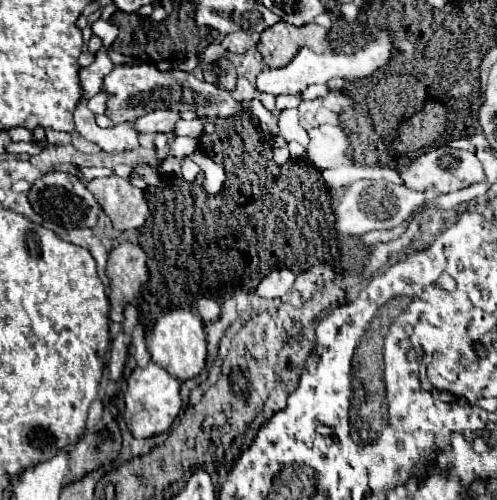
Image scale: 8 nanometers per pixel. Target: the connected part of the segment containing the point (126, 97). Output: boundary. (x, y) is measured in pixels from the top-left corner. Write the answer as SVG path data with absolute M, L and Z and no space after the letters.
M142 63L142 69L136 69L136 75L106 75L104 77L104 91L110 93L106 115L114 123L136 121L138 117L156 111L156 109L172 109L172 111L196 111L198 115L208 115L210 119L216 117L236 117L242 109L240 103L230 97L228 91L218 89L212 83L198 81L192 73L184 73L178 69L158 71L154 63Z

